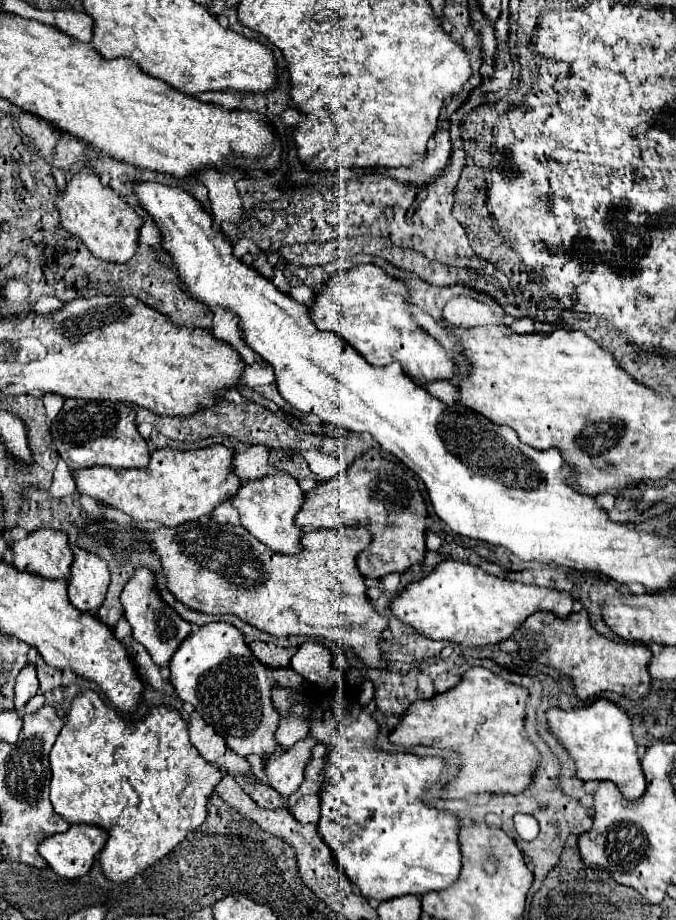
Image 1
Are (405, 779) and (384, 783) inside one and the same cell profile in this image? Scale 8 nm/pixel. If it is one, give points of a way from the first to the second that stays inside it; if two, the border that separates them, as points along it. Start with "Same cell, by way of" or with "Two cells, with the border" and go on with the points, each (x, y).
Same cell, by way of (394, 775)

